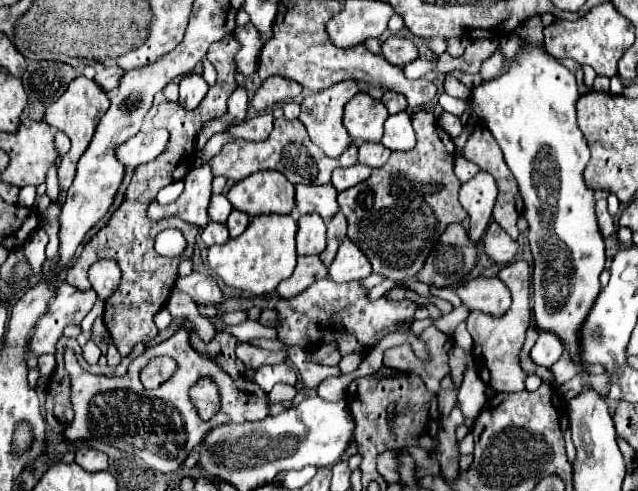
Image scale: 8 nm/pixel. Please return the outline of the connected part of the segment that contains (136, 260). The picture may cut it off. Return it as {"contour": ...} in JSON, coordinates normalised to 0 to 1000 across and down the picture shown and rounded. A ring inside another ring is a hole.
{"contour":[[[364,71],[351,75],[342,88],[332,88],[332,96],[326,100],[326,120],[335,132],[335,141],[342,145],[342,161],[339,169],[326,181],[323,198],[317,202],[317,210],[304,222],[304,226],[292,226],[282,210],[251,210],[248,230],[241,234],[241,259],[257,259],[266,271],[266,295],[260,299],[257,316],[251,316],[251,324],[241,324],[238,332],[226,332],[219,340],[213,340],[207,373],[197,389],[197,401],[191,409],[191,418],[182,426],[182,434],[172,442],[169,458],[160,462],[129,507],[125,527],[119,527],[107,552],[103,552],[103,572],[125,589],[135,593],[138,589],[138,548],[150,527],[160,523],[176,523],[188,548],[191,548],[191,576],[185,589],[176,599],[166,617],[161,652],[179,707],[188,715],[188,723],[201,723],[207,715],[207,707],[223,695],[235,695],[245,686],[248,670],[241,662],[241,642],[257,625],[266,593],[273,589],[276,564],[279,564],[279,536],[288,523],[301,523],[304,511],[304,491],[307,491],[307,458],[288,454],[279,442],[266,442],[254,446],[248,452],[238,452],[229,438],[232,413],[241,409],[245,393],[279,369],[282,360],[292,356],[292,348],[298,348],[301,332],[304,332],[304,295],[307,295],[307,271],[310,263],[335,238],[345,238],[354,230],[354,206],[357,198],[370,185],[370,136],[367,136],[367,112],[373,104],[373,88]],[[262,464],[277,464],[284,468],[292,485],[292,507],[282,523],[254,523],[241,511],[241,487],[245,479]]]}

